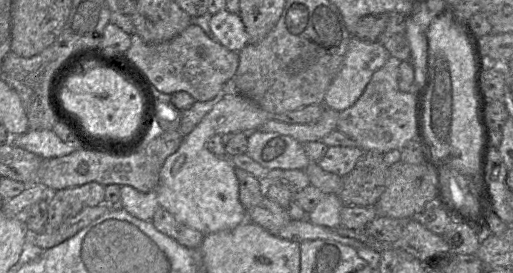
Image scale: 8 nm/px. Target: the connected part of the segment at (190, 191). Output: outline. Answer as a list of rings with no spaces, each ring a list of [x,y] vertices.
[[[243,95],[224,96],[192,132],[183,138],[178,150],[165,160],[155,189],[159,206],[171,213],[180,223],[201,232],[203,235],[230,230],[245,222],[247,210],[239,199],[239,182],[235,167],[229,158],[220,158],[210,152],[207,142],[214,135],[227,135],[236,132],[250,133],[259,129],[271,117],[270,113]]]

